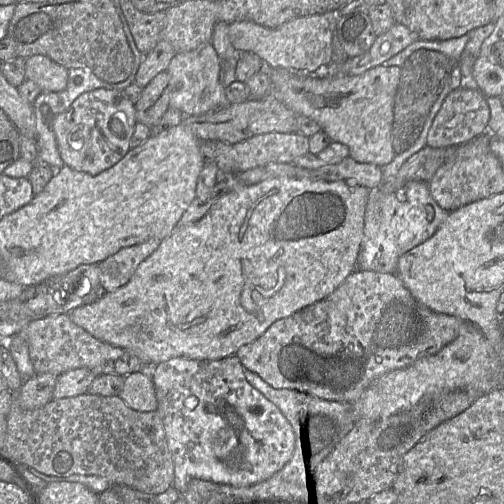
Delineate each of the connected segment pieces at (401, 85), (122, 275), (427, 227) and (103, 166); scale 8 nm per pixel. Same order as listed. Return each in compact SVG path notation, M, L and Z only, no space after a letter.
M421 48L413 52L401 66L393 107L392 146L395 155L410 148L419 138L433 104L458 63L458 60L441 52Z
M150 239L140 244L120 249L98 264L100 283L106 293L114 292L129 282L138 266L161 244Z
M379 188L369 191L364 215L364 233L356 270L395 274L401 256L431 238L446 220L450 212L442 209L431 196L425 193L434 206L434 216L428 219L425 207L419 199L399 202L396 193L385 194Z
M98 88L80 95L63 113L54 115L49 105L42 105L42 113L51 120L58 151L65 165L90 175L97 175L118 163L131 149L130 140L133 136L136 120L134 104L127 99L122 91Z

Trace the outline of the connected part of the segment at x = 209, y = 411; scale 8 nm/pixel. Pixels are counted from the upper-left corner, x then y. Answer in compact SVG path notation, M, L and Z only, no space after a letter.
M236 355L219 360L176 357L152 367L150 375L156 391L157 413L174 461L172 487L180 494L193 479L231 486L253 485L275 475L291 459L295 433L290 422L273 402L248 382Z

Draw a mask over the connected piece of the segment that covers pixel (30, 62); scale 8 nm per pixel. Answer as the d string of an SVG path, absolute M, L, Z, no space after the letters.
M44 55L26 59L25 77L38 85L42 92L60 92L68 84L68 69Z

